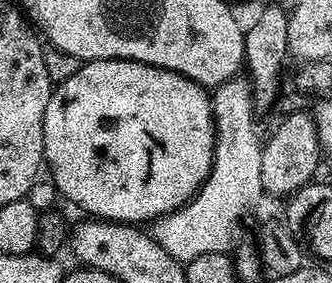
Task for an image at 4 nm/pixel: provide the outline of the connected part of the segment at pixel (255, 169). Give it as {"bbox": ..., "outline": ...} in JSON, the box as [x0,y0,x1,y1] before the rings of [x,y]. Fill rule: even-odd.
{"bbox":[149,76,265,264],"outline":[[[236,76],[228,81],[222,82],[214,87],[210,95],[211,115],[217,120],[223,118],[239,118],[239,134],[227,139],[227,130],[223,124],[215,127],[215,155],[211,161],[211,170],[207,173],[207,178],[200,186],[197,193],[191,197],[191,201],[185,206],[180,206],[171,214],[165,214],[162,218],[156,218],[150,227],[149,233],[155,238],[169,256],[173,256],[181,264],[192,262],[197,256],[205,256],[209,252],[226,254],[236,245],[239,238],[239,225],[243,222],[243,217],[247,214],[247,209],[258,200],[264,197],[265,191],[261,184],[261,156],[263,155],[263,142],[259,134],[255,131],[255,117],[257,111],[255,102],[251,99],[251,83],[246,77]]]}

